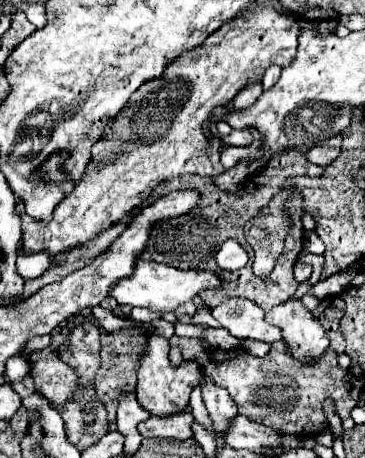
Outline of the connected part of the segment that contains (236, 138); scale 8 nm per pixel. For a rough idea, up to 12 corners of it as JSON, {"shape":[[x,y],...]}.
{"shape":[[235,130],[225,138],[227,144],[247,146],[253,142],[249,130]]}

